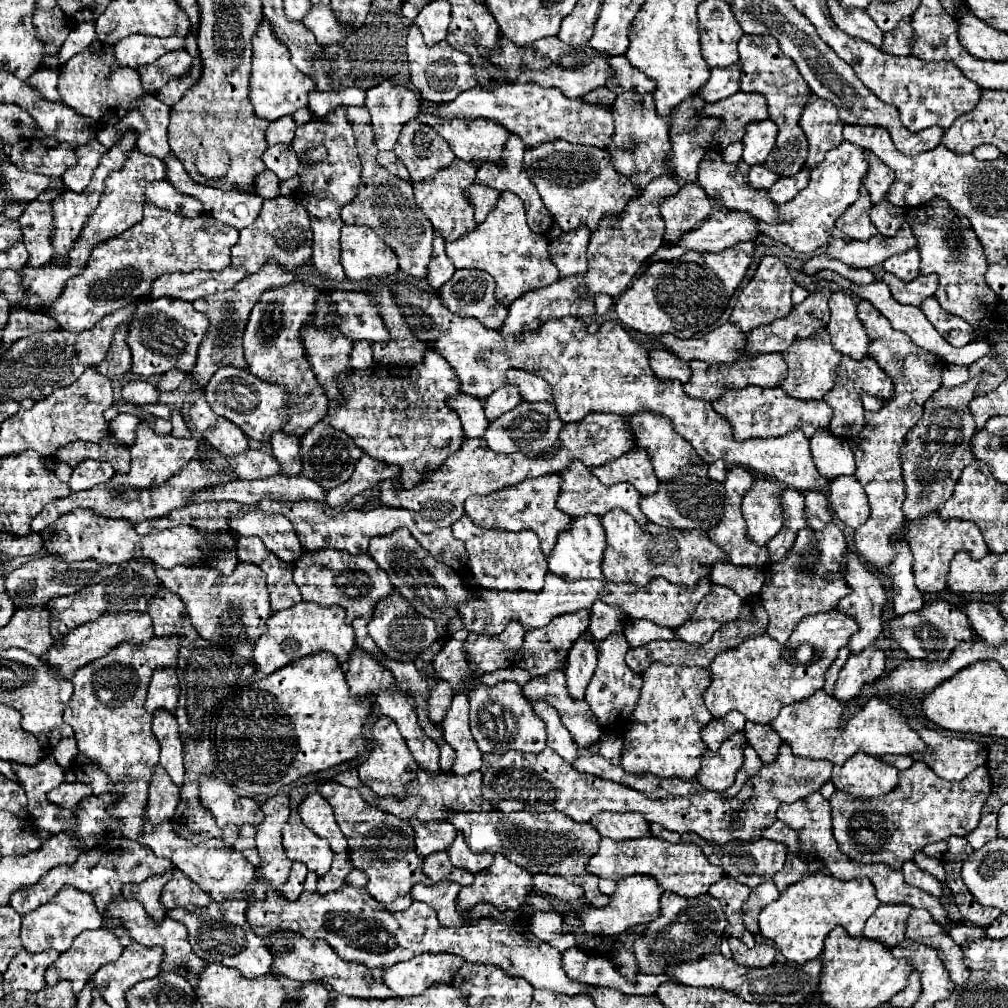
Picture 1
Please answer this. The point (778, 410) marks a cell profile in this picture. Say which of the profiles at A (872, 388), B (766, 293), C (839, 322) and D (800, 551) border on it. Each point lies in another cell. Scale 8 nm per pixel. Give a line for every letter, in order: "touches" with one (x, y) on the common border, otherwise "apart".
A: touches (831, 410)
B: apart
C: apart
D: apart

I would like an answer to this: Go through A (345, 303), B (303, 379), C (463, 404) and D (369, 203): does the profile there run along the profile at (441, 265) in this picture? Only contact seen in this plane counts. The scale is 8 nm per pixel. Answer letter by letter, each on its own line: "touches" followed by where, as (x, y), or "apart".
A: apart
B: apart
C: apart
D: touches (431, 256)

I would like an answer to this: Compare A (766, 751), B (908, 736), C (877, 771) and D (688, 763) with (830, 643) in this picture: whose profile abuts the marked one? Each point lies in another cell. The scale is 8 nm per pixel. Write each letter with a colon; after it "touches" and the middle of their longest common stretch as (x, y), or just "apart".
A: touches (757, 722)
B: touches (794, 703)
C: apart
D: touches (702, 694)

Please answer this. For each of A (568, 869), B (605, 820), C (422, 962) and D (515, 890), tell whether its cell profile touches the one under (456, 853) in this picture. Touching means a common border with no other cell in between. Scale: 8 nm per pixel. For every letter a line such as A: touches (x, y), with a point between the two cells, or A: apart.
A: touches (470, 847)
B: apart
C: apart
D: touches (486, 868)

